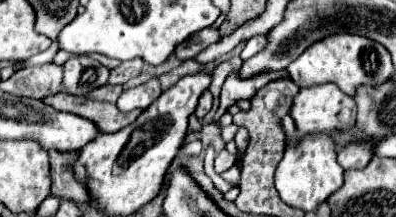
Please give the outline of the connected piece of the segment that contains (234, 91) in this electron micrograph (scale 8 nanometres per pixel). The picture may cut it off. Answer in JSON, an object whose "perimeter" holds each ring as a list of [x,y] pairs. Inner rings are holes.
{"perimeter":[[[239,69],[233,71],[227,79],[225,79],[225,87],[221,93],[221,107],[215,113],[215,121],[227,111],[229,105],[233,105],[237,99],[251,99],[255,95],[255,91],[259,91],[261,87],[265,87],[267,83],[275,81],[275,79],[285,79],[287,71],[263,71],[257,73],[253,77],[239,77]]]}

